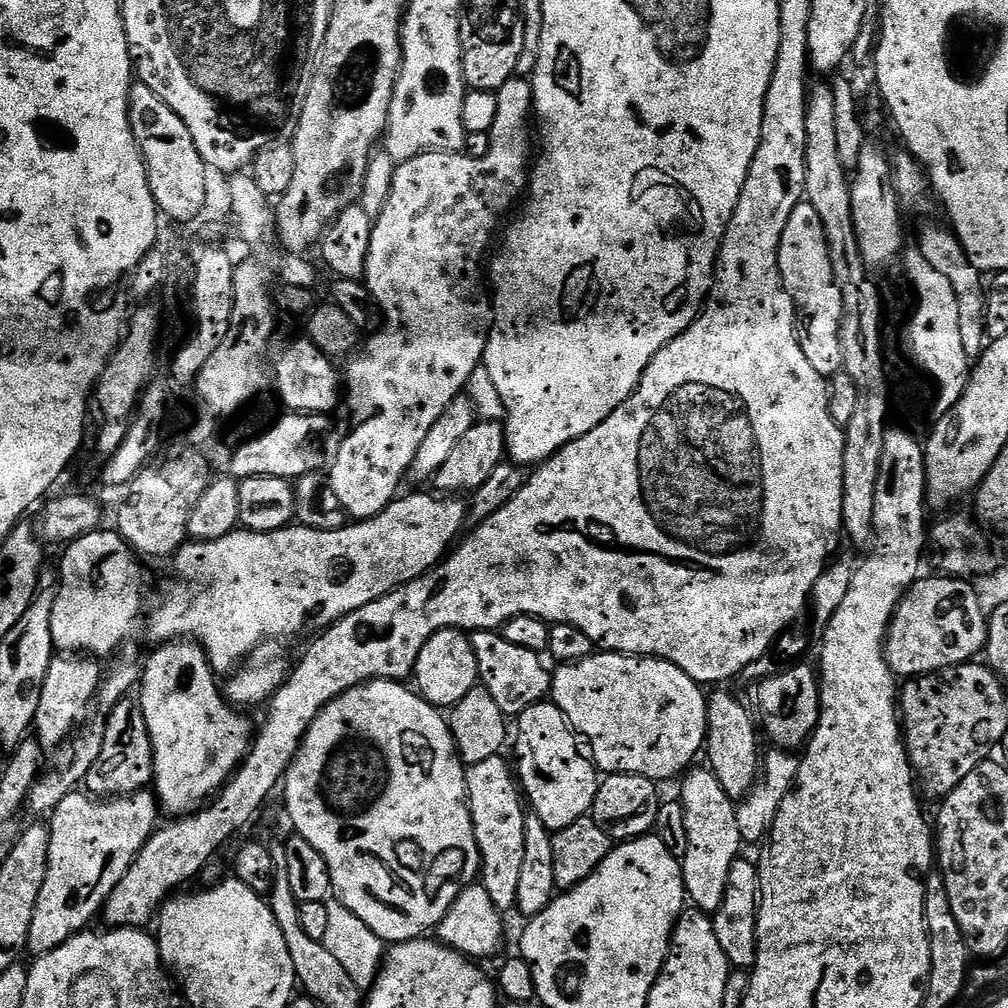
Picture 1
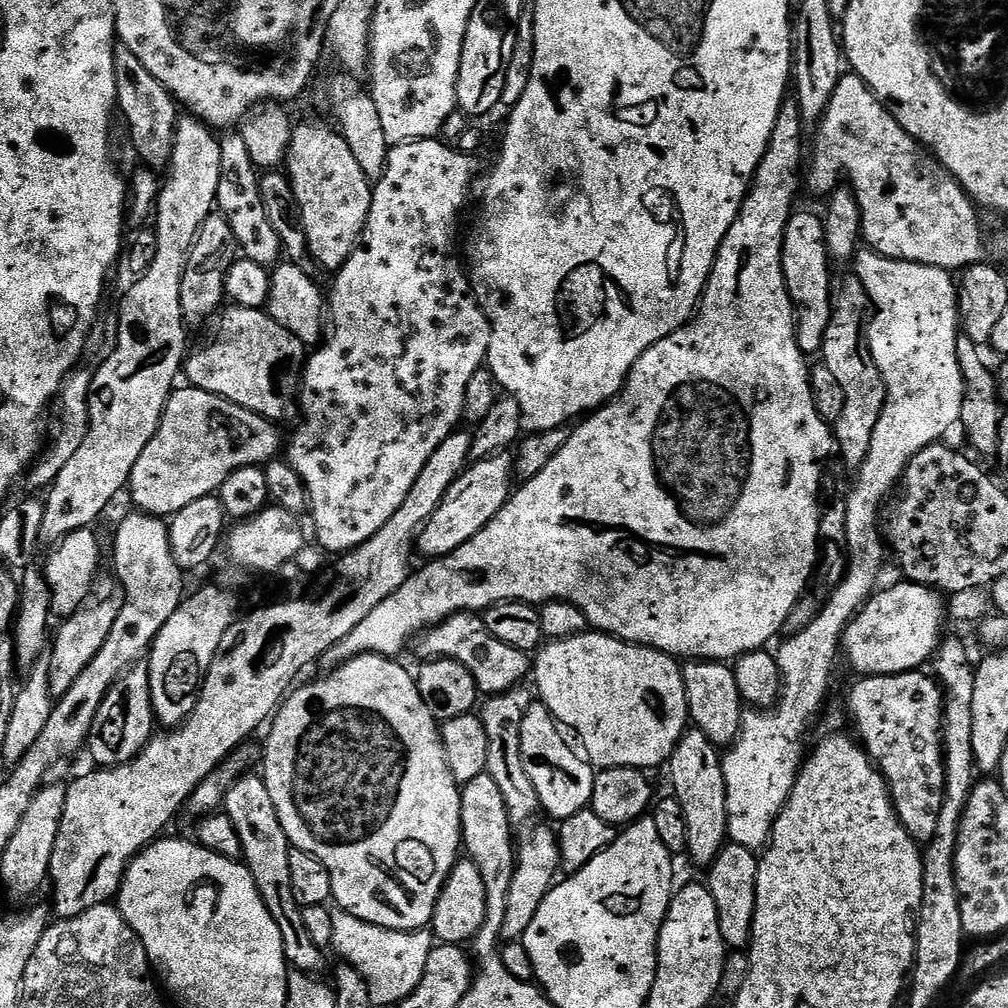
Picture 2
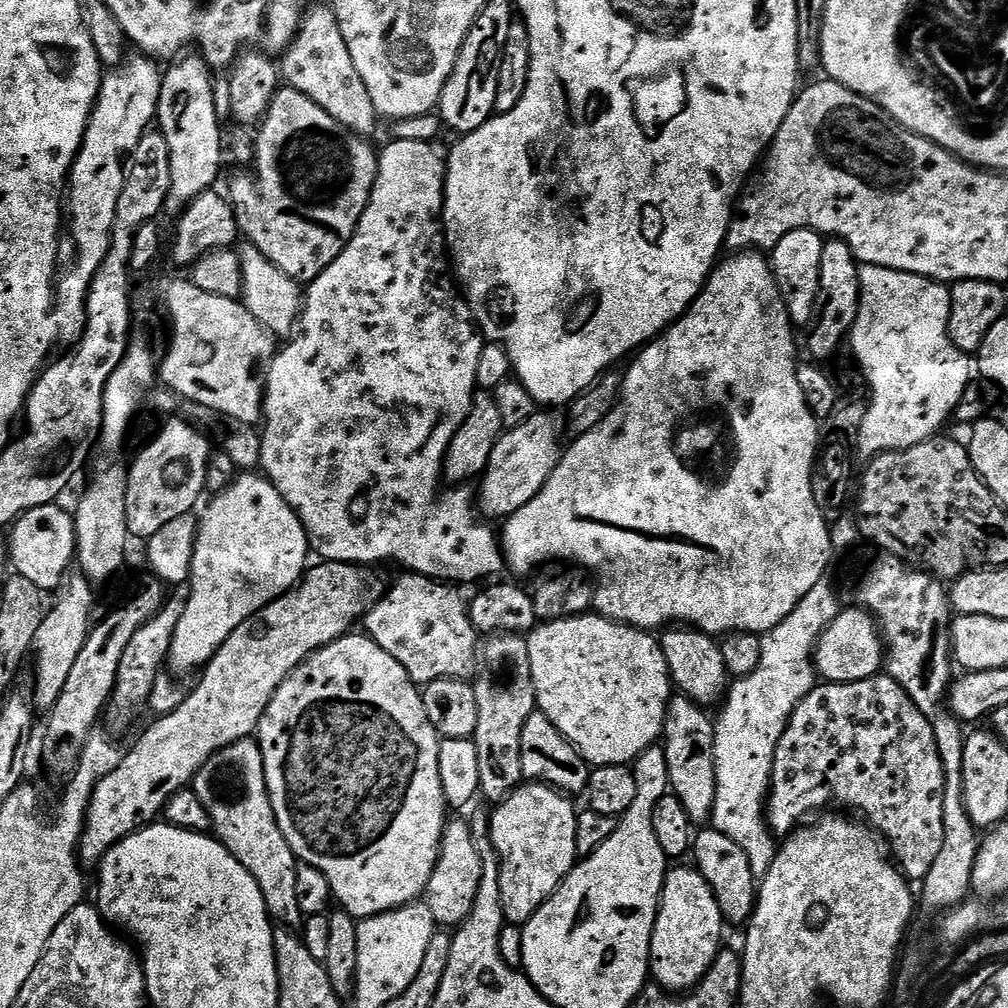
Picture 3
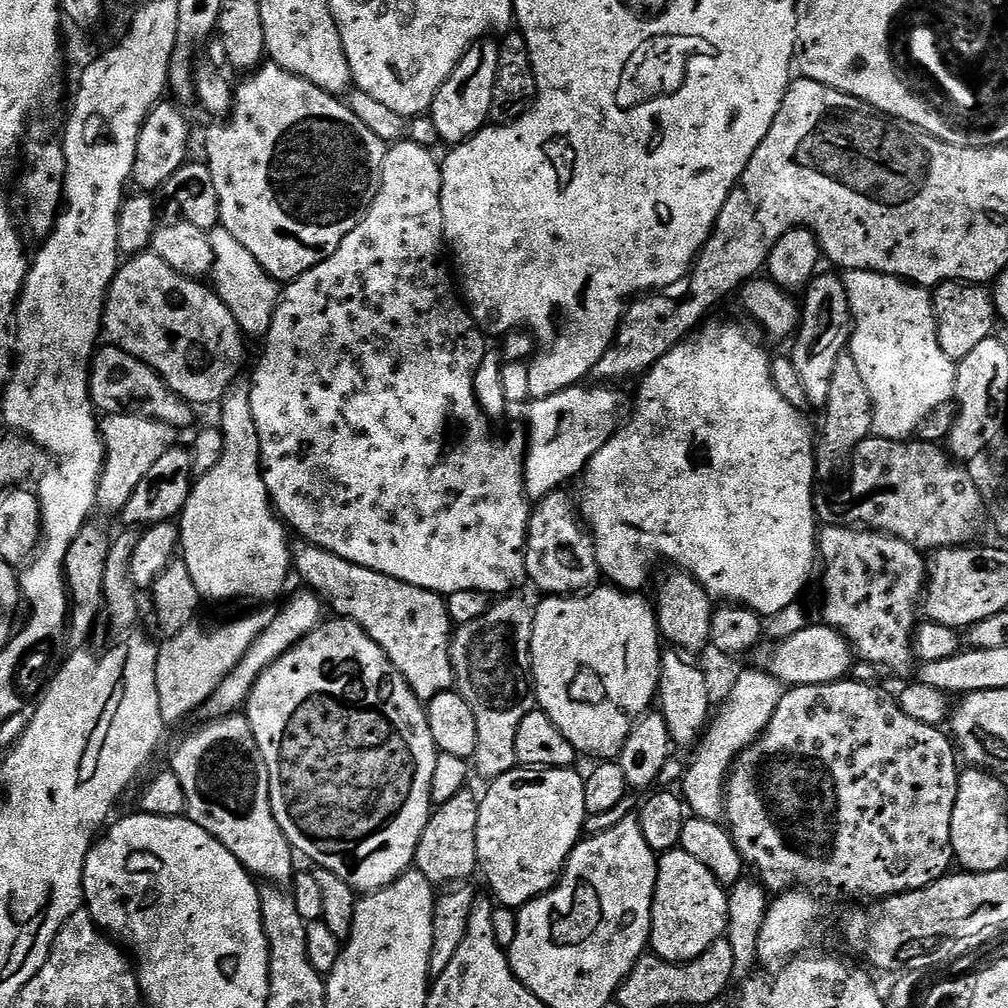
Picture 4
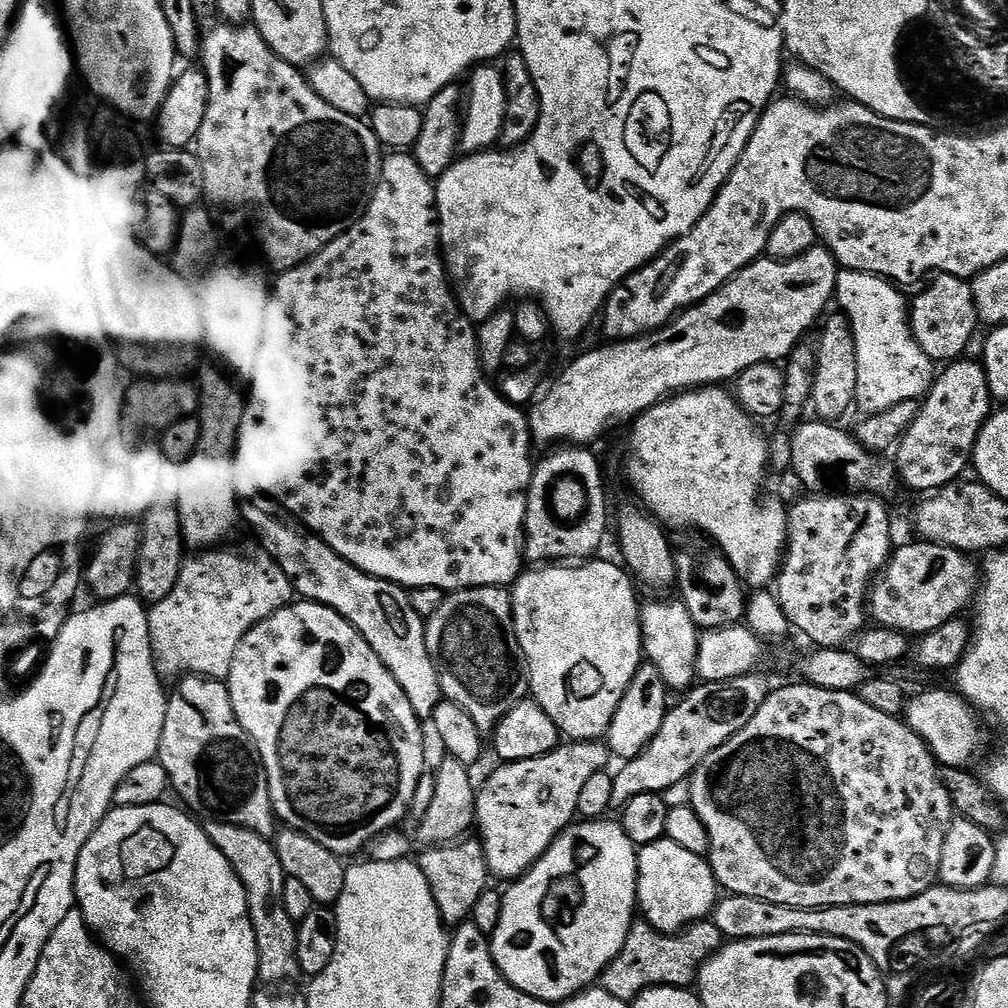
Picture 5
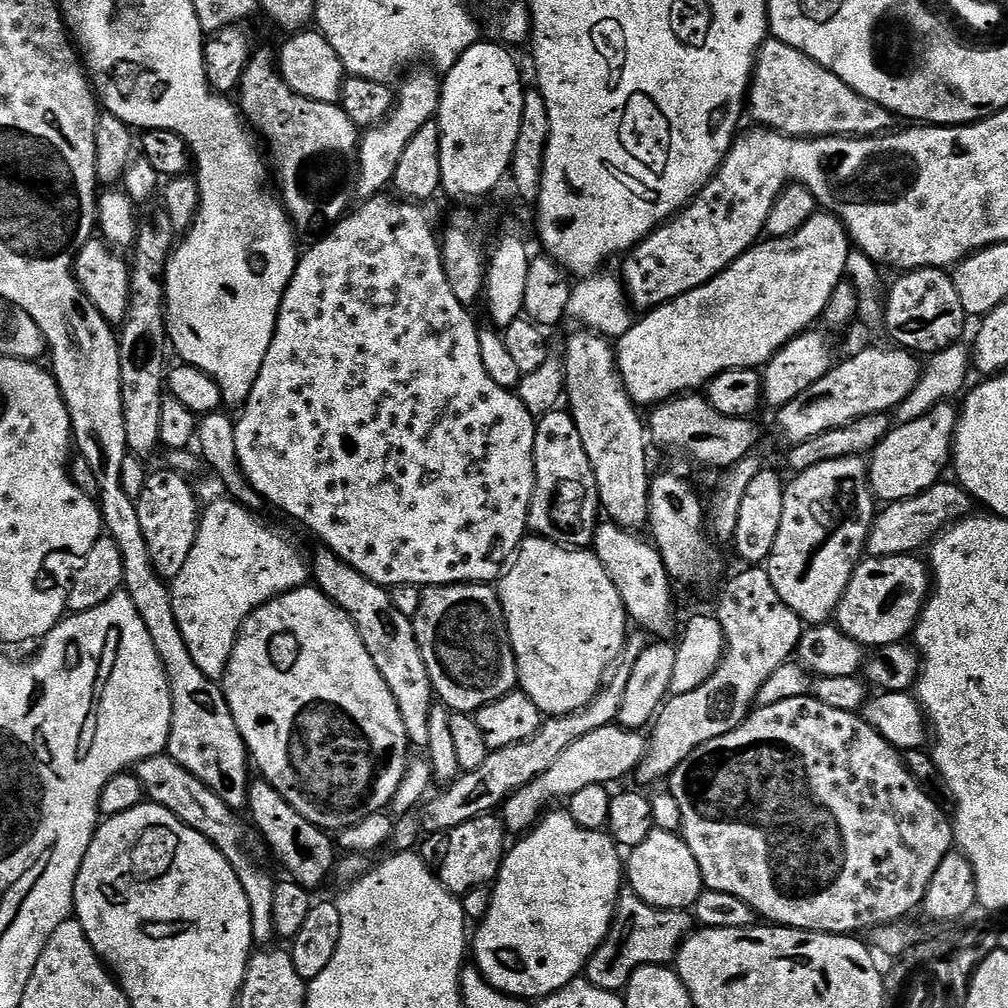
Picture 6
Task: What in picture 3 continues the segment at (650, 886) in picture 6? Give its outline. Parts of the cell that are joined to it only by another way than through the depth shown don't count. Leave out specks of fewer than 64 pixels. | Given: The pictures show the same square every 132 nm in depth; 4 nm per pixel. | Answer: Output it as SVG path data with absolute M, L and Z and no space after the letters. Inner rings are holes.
M673 867L664 877L664 889L660 895L660 909L656 915L656 925L652 931L652 962L650 976L668 994L687 992L708 973L710 966L716 961L717 954L722 951L720 935L726 929L724 915L718 910L718 902L702 874L695 867Z

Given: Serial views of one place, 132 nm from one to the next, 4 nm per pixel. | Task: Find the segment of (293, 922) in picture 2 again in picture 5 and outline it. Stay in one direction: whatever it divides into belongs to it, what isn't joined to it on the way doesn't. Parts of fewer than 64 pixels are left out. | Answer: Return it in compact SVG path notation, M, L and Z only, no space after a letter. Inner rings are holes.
M189 676L181 684L184 685L176 693L171 693L168 701L158 757L158 763L168 775L171 791L184 799L185 809L191 810L197 817L204 816L205 821L217 820L220 824L233 824L257 832L260 836L271 837L277 831L278 821L272 809L264 760L250 734L246 734L242 722L238 722L234 714L227 683L205 676Z

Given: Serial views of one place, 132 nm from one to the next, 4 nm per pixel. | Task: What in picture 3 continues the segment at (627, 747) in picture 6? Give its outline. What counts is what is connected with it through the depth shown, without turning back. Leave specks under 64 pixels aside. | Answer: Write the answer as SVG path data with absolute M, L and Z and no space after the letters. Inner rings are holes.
M524 782L515 788L505 800L491 809L488 825L492 845L500 859L498 886L502 890L504 919L509 925L523 926L529 918L547 902L560 888L560 883L572 873L578 863L576 835L578 834L578 808L571 804L569 797L558 788L539 782Z

